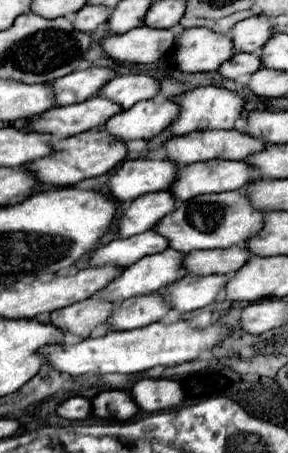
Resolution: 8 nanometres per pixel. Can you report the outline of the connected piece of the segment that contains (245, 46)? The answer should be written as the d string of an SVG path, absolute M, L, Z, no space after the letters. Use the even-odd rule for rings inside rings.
M252 16L248 20L242 20L230 28L228 36L232 38L232 44L236 52L252 52L258 54L262 46L272 36L272 26L266 16Z

